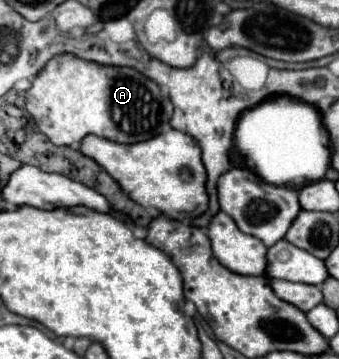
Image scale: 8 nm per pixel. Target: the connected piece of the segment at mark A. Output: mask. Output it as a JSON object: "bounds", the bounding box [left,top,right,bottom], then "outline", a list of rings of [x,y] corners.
{"bounds":[25,53,173,145],"outline":[[[63,53],[47,61],[47,65],[35,75],[31,87],[27,89],[25,107],[35,119],[39,131],[45,133],[53,145],[73,145],[89,133],[117,143],[137,143],[169,131],[169,119],[173,115],[173,103],[169,101],[169,97],[155,81],[149,81],[137,69],[99,65],[73,53]]]}

